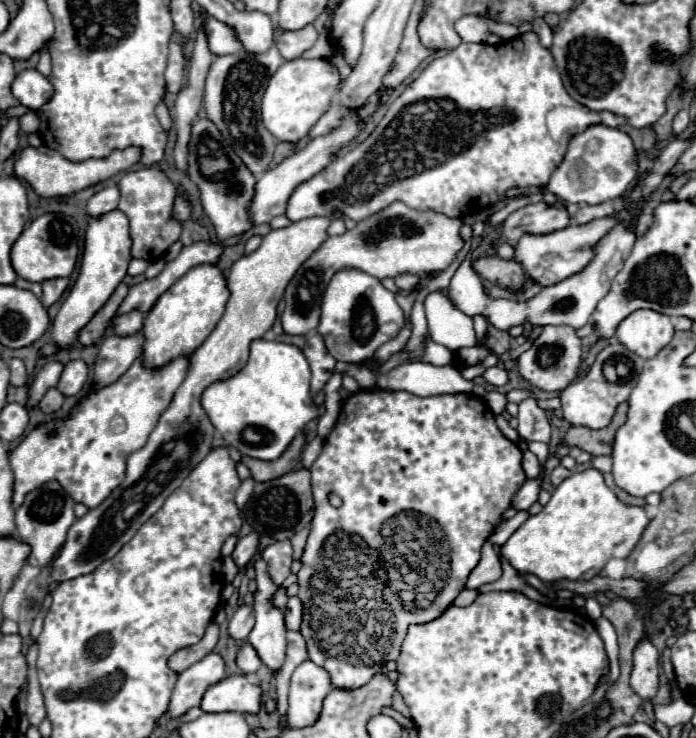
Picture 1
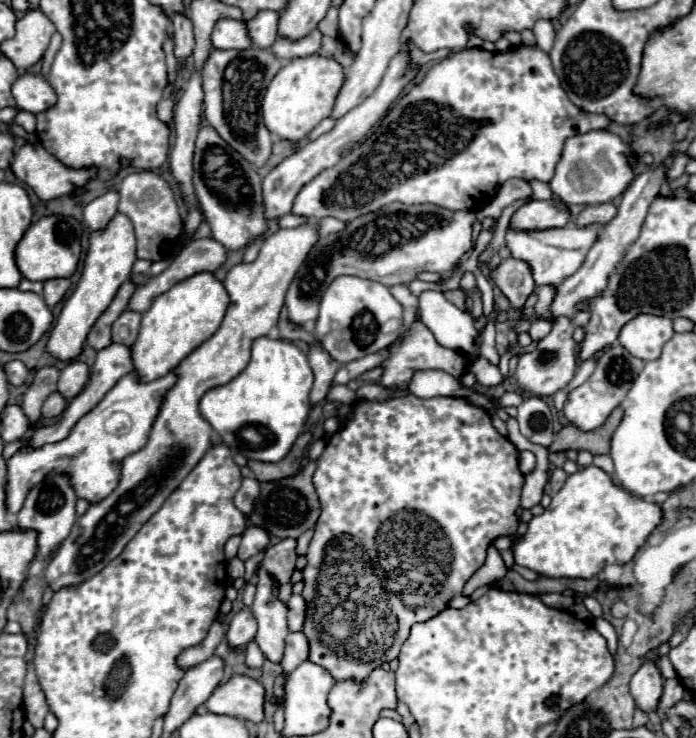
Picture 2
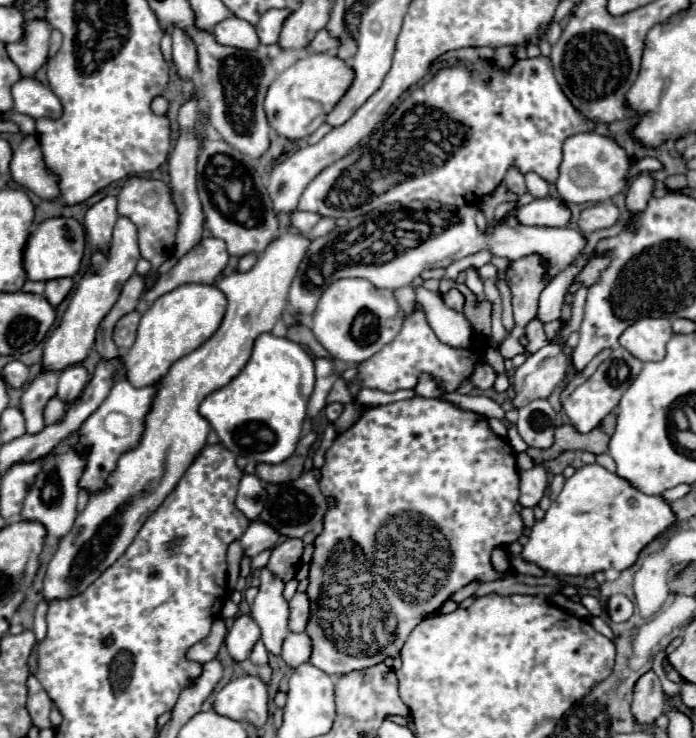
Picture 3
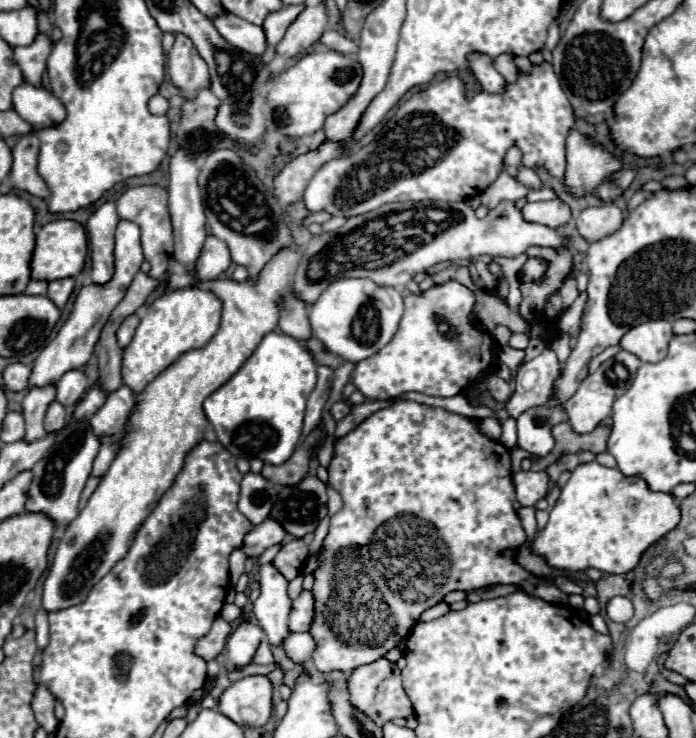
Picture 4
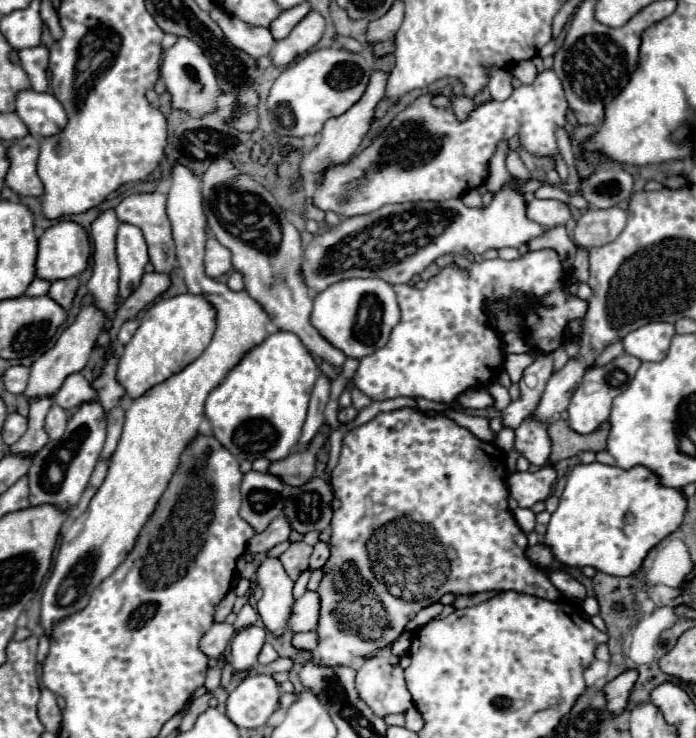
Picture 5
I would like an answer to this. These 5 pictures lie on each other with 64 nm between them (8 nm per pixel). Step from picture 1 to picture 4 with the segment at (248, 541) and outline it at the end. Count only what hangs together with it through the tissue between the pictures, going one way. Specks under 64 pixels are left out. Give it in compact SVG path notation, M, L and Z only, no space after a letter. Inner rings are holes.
M268 518L262 524L254 526L252 532L246 534L244 544L242 544L242 550L244 550L244 554L248 558L260 556L266 548L270 548L274 544L280 544L284 540L284 536L286 536L284 528L280 528L280 524L276 524L276 520Z

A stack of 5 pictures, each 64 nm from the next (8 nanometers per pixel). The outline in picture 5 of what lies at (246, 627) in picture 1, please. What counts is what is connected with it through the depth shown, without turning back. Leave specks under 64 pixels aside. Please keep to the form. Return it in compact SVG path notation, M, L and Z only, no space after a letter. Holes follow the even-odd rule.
M262 624L240 630L230 644L230 664L236 672L246 672L258 662L258 654L266 642L266 628Z

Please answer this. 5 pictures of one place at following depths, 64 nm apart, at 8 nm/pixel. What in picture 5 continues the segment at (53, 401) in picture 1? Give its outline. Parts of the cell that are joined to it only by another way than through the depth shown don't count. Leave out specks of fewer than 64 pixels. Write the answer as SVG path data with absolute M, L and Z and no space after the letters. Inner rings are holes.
M52 406L46 414L46 432L48 432L48 438L50 440L60 440L60 436L64 434L64 428L66 428L66 422L68 422L68 416L66 412L60 408L60 406Z

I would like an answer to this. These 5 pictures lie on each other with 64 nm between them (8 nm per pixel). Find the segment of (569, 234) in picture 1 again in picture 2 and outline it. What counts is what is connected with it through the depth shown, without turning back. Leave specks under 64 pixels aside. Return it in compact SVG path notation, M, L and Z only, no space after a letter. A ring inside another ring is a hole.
M564 226L560 228L560 232L516 232L514 228L506 230L506 246L510 250L510 256L526 260L532 268L532 276L536 280L538 286L542 284L560 284L560 280L566 280L568 276L572 276L572 272L576 272L576 268L580 268L580 264L584 262L588 248L596 242L600 226L588 226L588 228L580 228L580 226Z

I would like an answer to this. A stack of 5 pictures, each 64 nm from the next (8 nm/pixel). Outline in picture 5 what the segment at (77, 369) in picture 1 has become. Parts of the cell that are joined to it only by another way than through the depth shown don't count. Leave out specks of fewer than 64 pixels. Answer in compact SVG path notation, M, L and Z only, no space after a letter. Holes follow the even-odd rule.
M72 374L66 378L62 388L54 396L54 404L58 404L64 410L78 408L82 402L88 402L96 398L96 390L82 374Z

